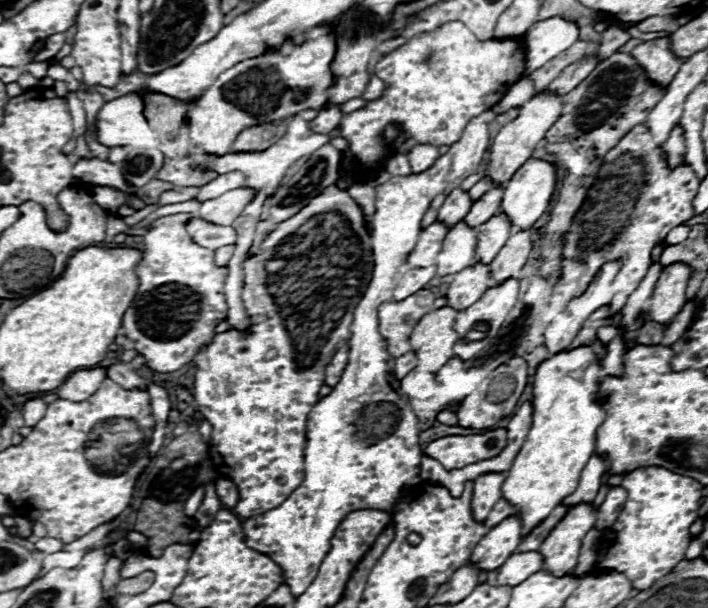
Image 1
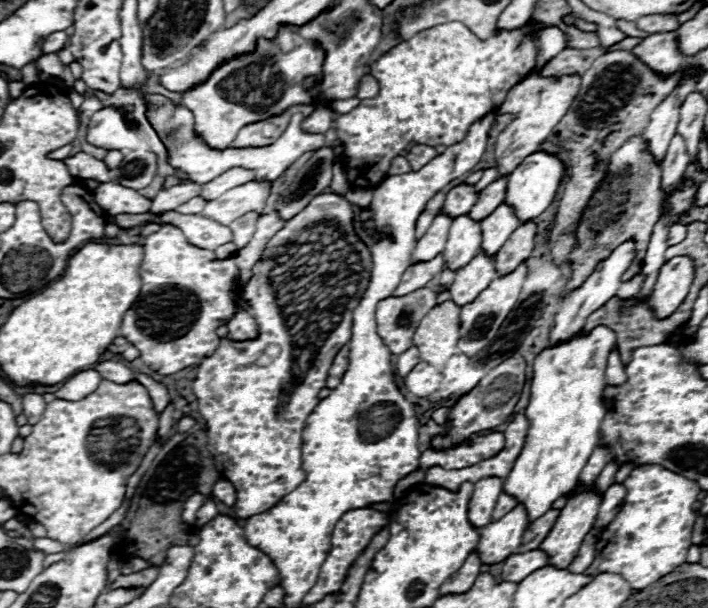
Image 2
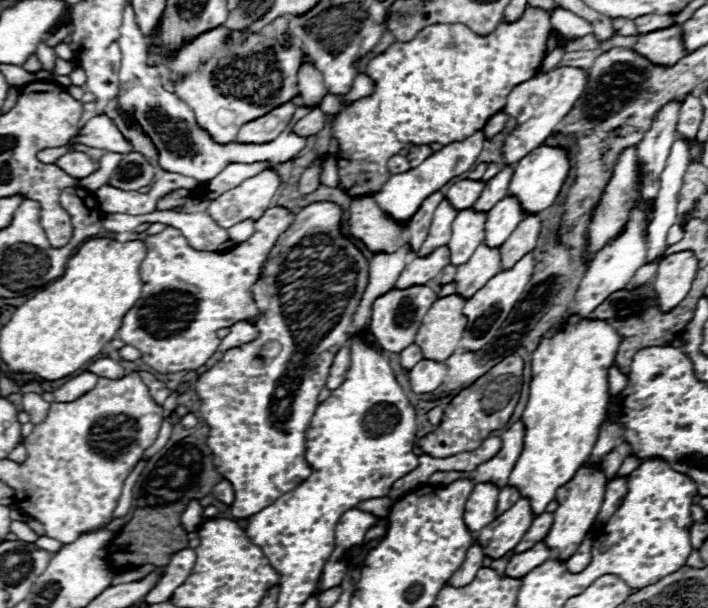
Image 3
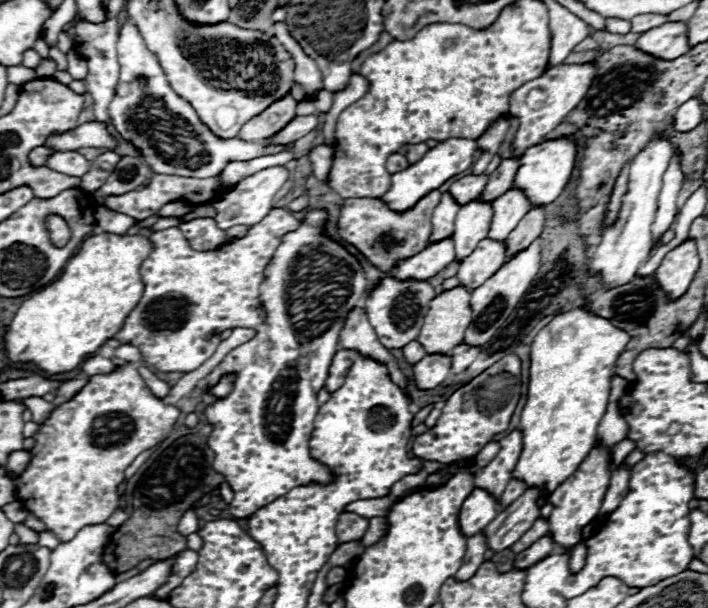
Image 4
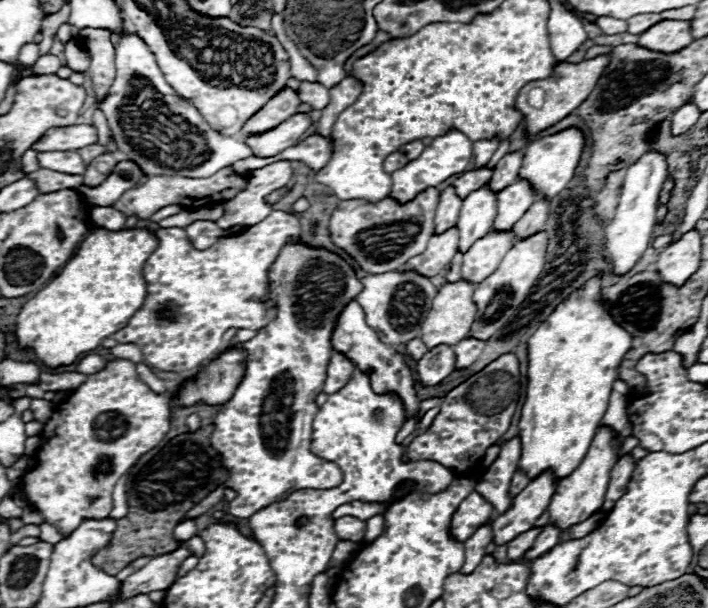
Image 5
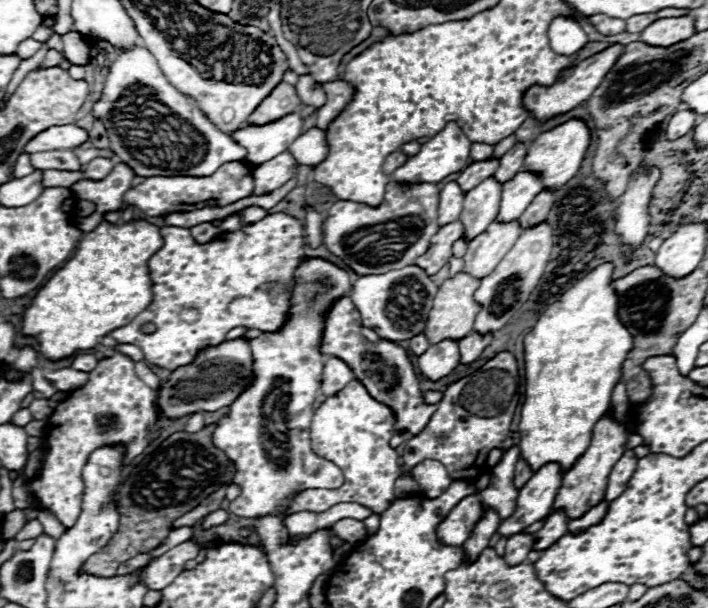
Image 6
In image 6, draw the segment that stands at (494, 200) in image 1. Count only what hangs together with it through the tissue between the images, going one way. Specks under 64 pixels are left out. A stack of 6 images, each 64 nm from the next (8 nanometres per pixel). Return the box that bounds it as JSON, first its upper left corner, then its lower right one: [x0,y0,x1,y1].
[494,142,526,182]

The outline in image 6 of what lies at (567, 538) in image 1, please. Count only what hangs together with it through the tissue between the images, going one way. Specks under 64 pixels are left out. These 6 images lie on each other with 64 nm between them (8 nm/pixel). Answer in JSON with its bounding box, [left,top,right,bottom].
[552,414,628,520]

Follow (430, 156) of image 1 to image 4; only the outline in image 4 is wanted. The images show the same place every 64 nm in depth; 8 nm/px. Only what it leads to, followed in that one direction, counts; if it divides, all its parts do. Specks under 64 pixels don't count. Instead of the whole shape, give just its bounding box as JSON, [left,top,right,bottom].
[406,142,428,164]

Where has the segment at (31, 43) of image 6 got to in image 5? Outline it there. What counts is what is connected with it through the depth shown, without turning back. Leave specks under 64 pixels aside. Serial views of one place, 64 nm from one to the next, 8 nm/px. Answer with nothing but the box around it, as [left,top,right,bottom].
[18,44,40,66]

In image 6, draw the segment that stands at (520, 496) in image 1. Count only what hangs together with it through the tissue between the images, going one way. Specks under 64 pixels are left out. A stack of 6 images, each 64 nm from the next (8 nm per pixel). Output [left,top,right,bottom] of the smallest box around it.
[520,264,632,472]

